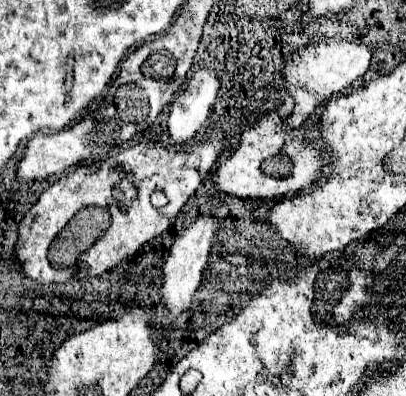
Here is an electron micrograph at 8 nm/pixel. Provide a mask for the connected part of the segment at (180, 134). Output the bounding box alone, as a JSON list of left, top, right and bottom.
[168,70,220,144]

